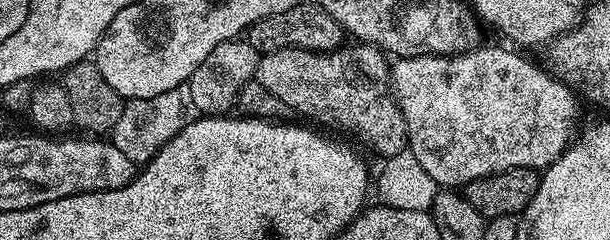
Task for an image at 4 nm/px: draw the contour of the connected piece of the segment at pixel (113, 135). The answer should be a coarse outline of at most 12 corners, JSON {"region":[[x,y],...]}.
{"region":[[186,85],[124,104],[110,142],[149,163],[197,117]]}

